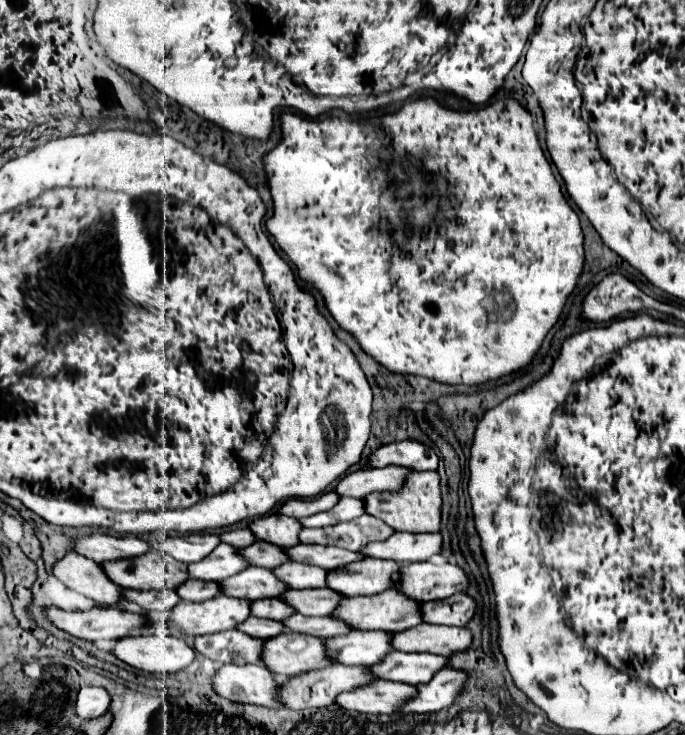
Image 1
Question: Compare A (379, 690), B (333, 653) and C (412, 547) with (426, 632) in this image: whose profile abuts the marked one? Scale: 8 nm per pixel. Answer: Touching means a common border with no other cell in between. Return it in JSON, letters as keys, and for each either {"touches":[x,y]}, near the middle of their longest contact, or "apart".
{"A":"apart","B":{"touches":[390,643]},"C":"apart"}

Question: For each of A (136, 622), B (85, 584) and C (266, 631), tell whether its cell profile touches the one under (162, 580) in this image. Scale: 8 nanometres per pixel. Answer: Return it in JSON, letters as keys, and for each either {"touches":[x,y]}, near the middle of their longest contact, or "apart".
{"A":"apart","B":{"touches":[108,577]},"C":"apart"}

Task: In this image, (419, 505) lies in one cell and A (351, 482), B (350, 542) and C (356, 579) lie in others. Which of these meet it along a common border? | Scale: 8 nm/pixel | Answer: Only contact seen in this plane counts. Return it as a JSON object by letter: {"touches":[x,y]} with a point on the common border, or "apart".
{"A":{"touches":[389,489]},"B":{"touches":[380,519]},"C":"apart"}

